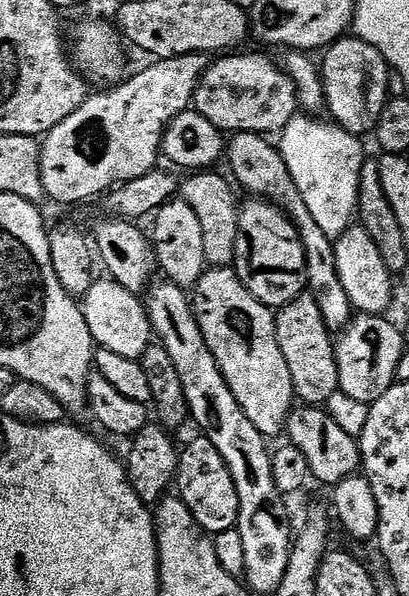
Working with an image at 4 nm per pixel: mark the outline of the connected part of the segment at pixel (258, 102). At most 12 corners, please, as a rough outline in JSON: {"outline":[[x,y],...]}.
{"outline":[[258,54],[219,57],[193,109],[223,132],[277,135],[294,81]]}

